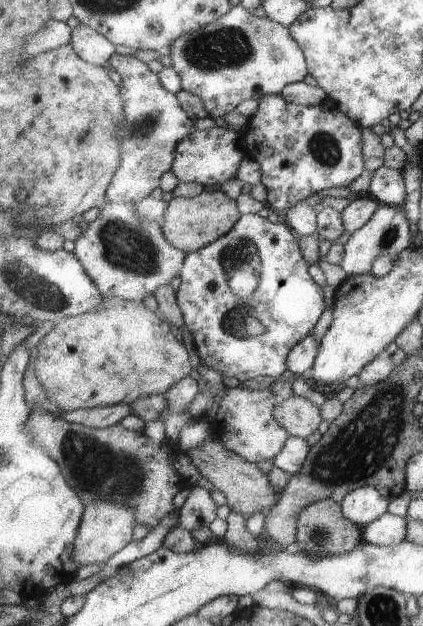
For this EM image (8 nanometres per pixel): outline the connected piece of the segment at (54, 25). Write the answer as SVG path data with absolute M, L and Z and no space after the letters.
M50 19L41 31L29 36L25 54L34 58L41 53L72 43L74 29L66 21Z

